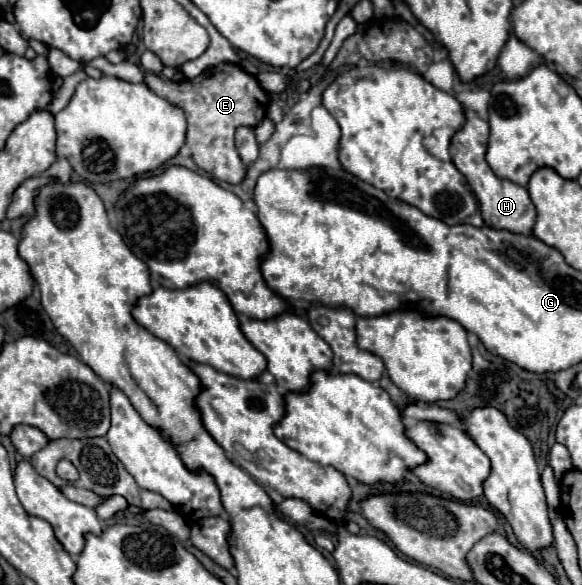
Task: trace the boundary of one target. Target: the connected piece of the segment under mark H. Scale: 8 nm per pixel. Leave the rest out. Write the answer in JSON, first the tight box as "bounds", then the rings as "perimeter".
{"bounds":[452,112,536,236],"perimeter":[[[466,112],[464,126],[452,138],[452,160],[456,168],[466,176],[468,186],[476,194],[484,224],[496,230],[508,230],[514,234],[530,236],[532,226],[536,222],[536,208],[528,196],[528,190],[510,180],[500,180],[490,170],[486,162],[486,146],[488,146],[488,122],[484,122],[476,112]]]}

